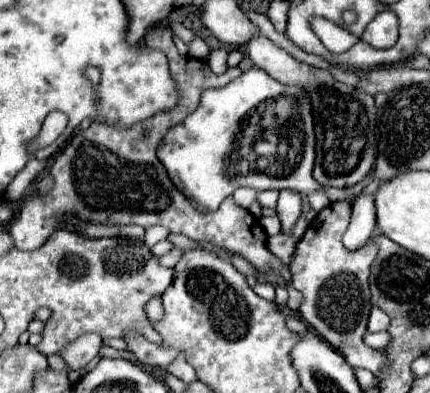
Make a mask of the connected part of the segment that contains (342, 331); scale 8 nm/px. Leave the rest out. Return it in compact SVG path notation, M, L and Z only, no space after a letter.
M345 201L325 207L309 225L303 239L297 243L289 269L293 273L293 287L305 295L299 313L311 329L317 331L333 349L343 353L349 365L379 373L385 365L385 353L371 349L363 343L367 331L367 317L371 311L369 293L369 267L377 257L377 245L369 241L357 251L345 249L341 243L351 219L351 205Z

